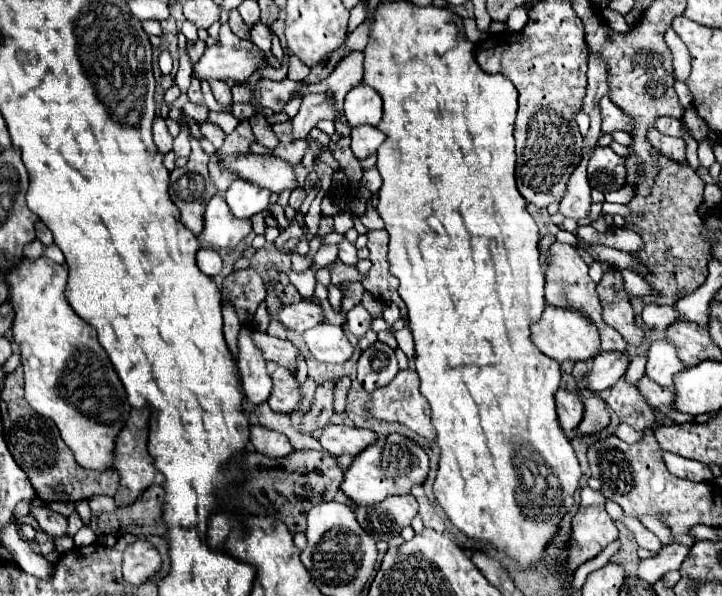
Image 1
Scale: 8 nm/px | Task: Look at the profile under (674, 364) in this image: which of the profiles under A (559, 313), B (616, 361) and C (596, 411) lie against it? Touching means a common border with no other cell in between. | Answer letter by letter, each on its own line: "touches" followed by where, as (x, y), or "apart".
A: apart
B: apart
C: apart

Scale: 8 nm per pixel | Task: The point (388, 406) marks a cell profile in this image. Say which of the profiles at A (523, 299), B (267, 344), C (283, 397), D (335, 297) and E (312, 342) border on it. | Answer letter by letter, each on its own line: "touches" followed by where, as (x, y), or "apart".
A: touches (427, 403)
B: apart
C: apart
D: apart
E: apart

